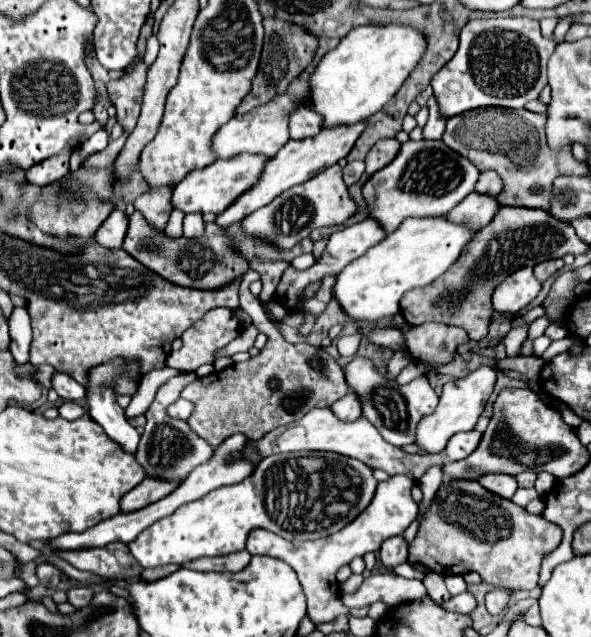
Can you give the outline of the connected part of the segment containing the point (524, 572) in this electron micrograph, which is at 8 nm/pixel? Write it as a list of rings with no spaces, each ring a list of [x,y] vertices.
[[[444,475],[416,539],[410,543],[408,563],[422,565],[442,575],[464,575],[476,571],[494,587],[534,589],[538,585],[540,561],[560,545],[562,529],[542,515],[532,515],[510,499],[486,491],[478,481],[450,479]]]

